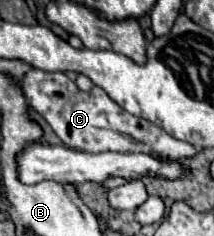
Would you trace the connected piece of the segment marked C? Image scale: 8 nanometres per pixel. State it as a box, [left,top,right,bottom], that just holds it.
[21,69,197,159]

